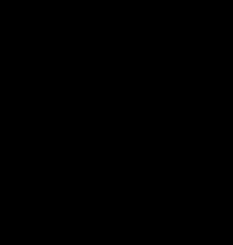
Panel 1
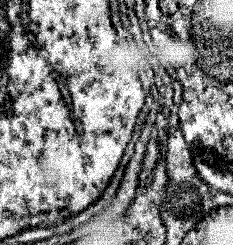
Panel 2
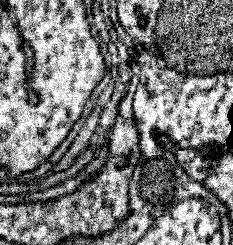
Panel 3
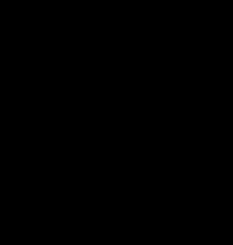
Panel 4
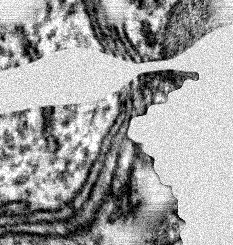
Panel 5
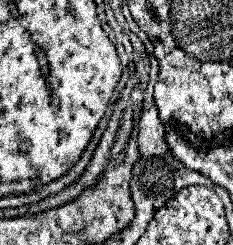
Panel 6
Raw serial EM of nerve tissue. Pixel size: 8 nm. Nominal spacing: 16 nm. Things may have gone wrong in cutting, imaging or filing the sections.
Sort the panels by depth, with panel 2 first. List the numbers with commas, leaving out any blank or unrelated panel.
2, 6, 3, 5

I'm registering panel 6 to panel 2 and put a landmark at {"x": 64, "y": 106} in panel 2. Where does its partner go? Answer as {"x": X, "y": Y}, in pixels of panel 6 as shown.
{"x": 42, "y": 77}

